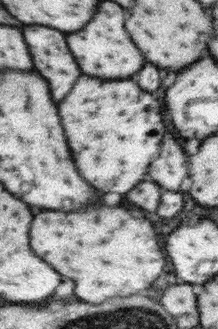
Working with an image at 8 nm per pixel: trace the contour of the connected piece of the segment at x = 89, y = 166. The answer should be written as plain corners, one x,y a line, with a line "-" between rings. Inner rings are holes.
81,76
69,98
61,102
63,126
71,136
79,170
101,192
125,194
143,180
149,162
157,156
165,132
161,104
151,94
139,90
131,80
97,80

